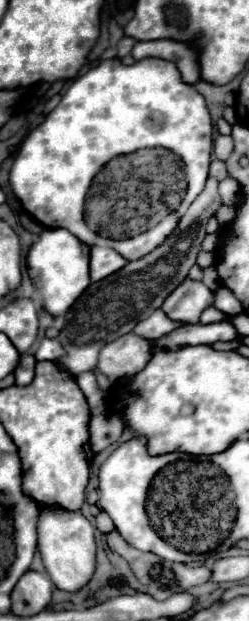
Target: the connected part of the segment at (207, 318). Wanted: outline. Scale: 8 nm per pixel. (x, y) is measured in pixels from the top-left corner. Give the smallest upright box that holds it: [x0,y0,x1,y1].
[201,308,229,324]

